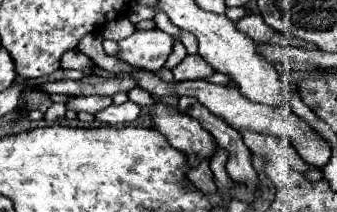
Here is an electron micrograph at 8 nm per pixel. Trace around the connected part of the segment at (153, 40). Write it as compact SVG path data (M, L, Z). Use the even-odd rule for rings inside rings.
M157 28L139 30L119 42L121 46L119 58L133 66L141 66L145 70L155 72L165 64L167 56L173 50L173 44L175 44L175 38Z

